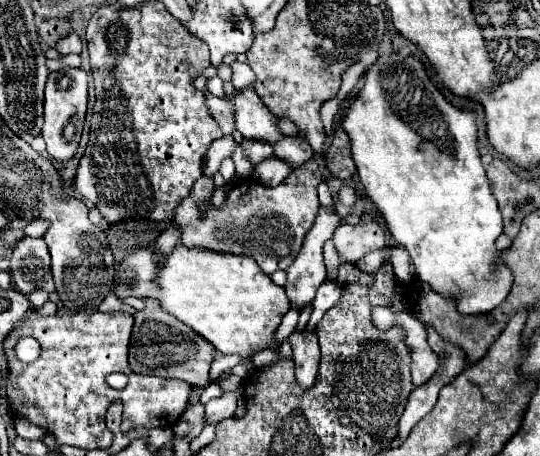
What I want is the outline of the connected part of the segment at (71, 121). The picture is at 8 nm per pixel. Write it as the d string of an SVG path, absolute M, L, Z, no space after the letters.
M63 68L63 72L51 72L45 86L45 124L43 124L43 140L47 144L47 152L59 160L67 162L79 144L83 122L87 110L87 72L81 68Z

